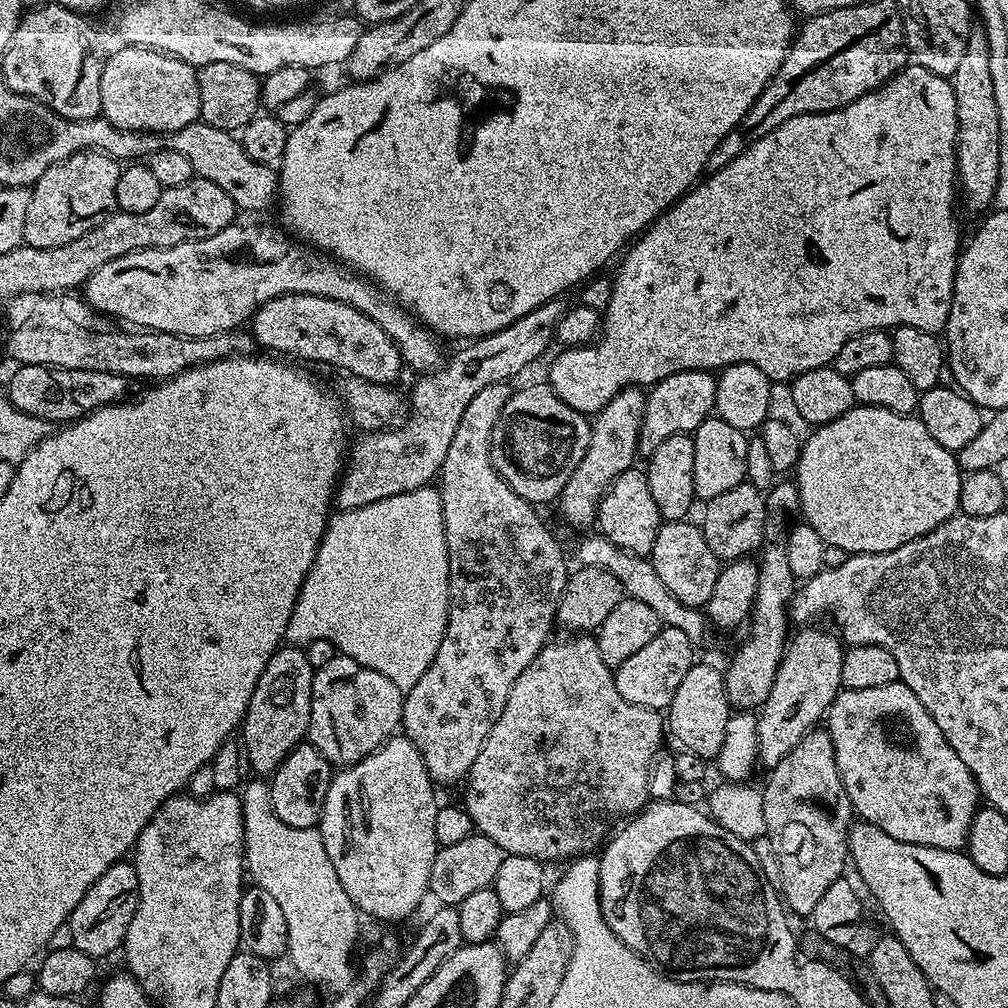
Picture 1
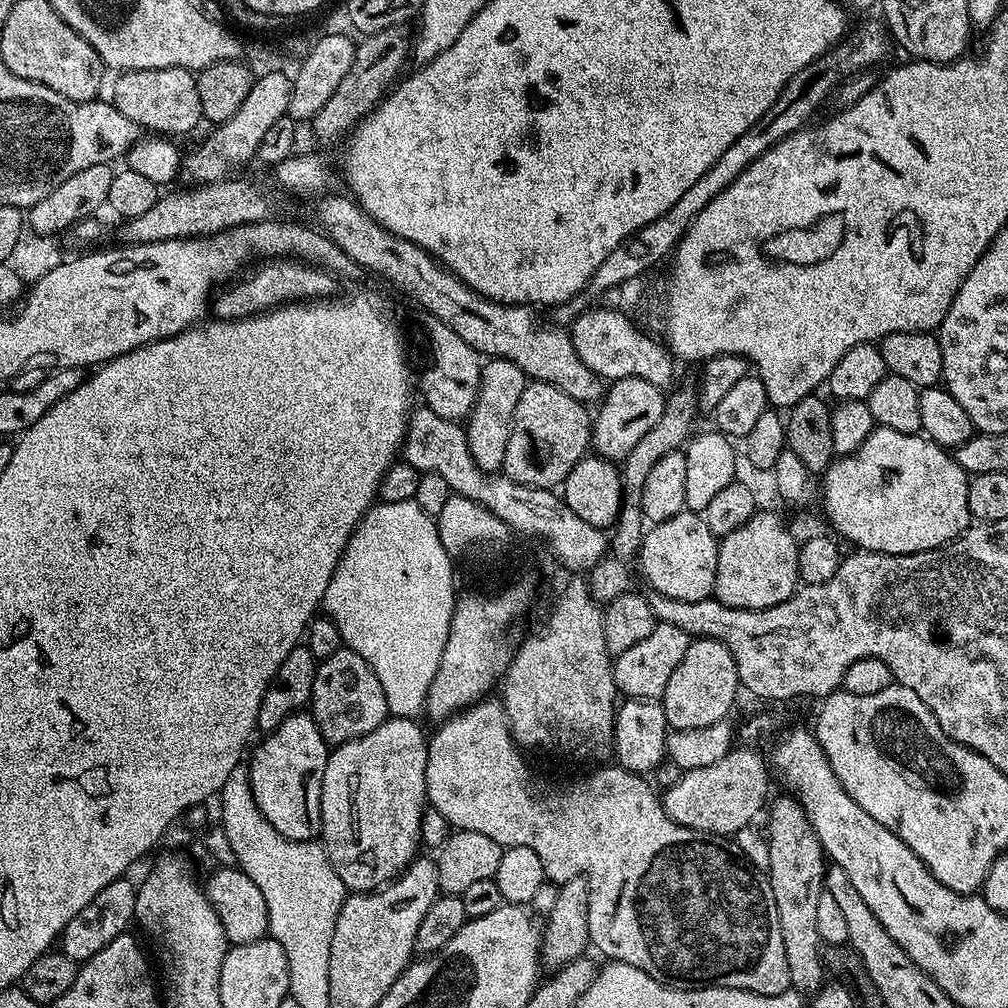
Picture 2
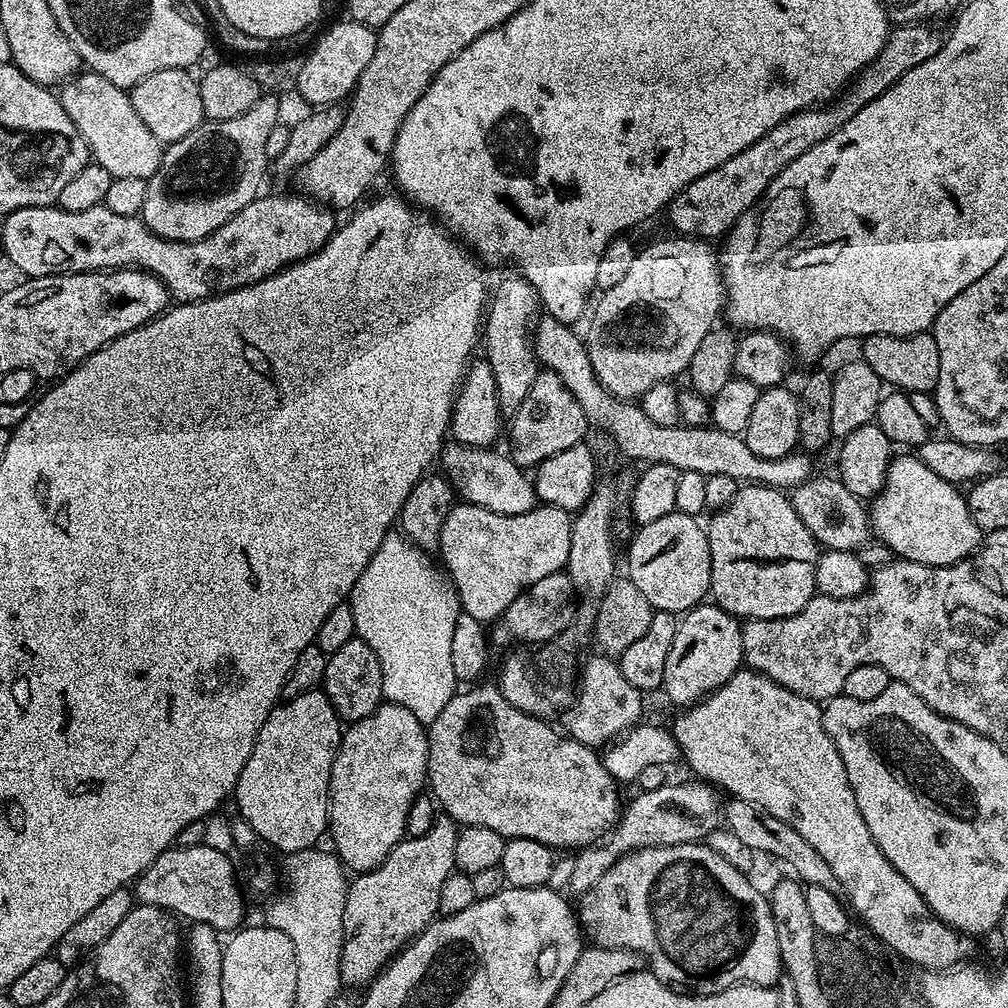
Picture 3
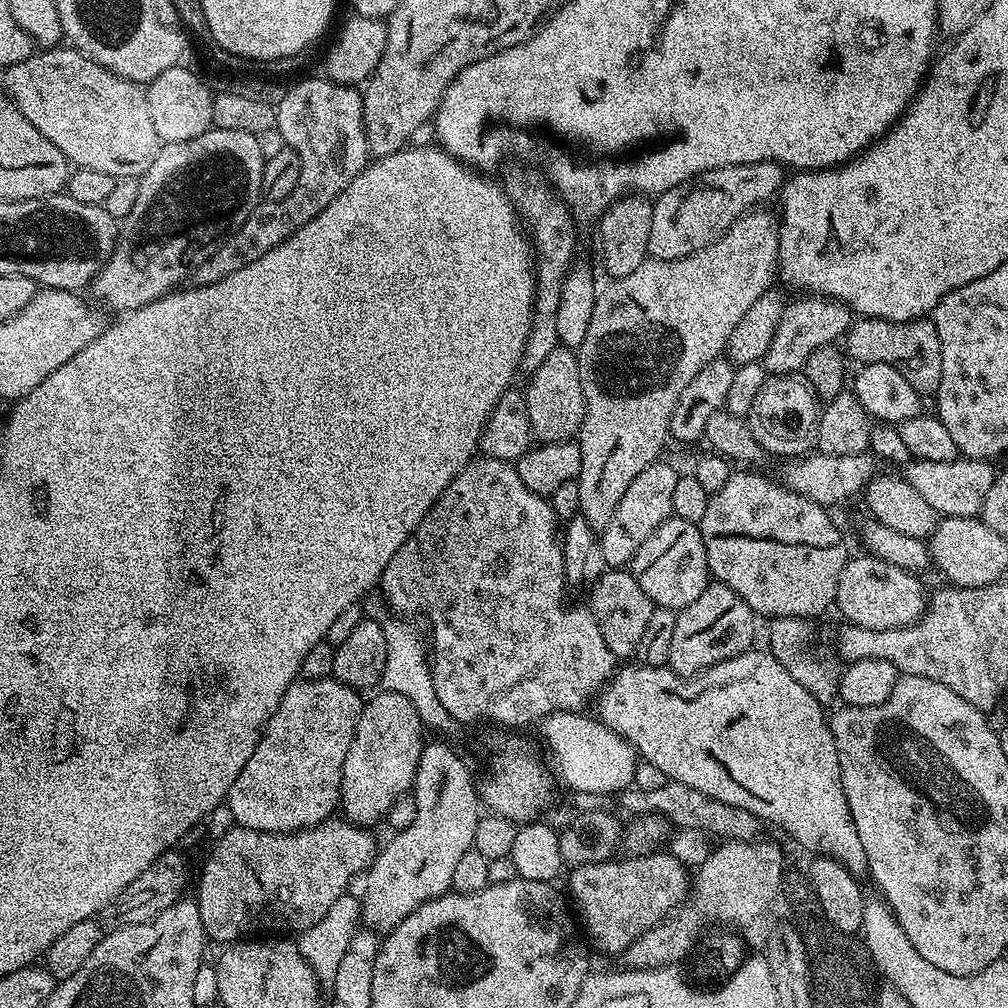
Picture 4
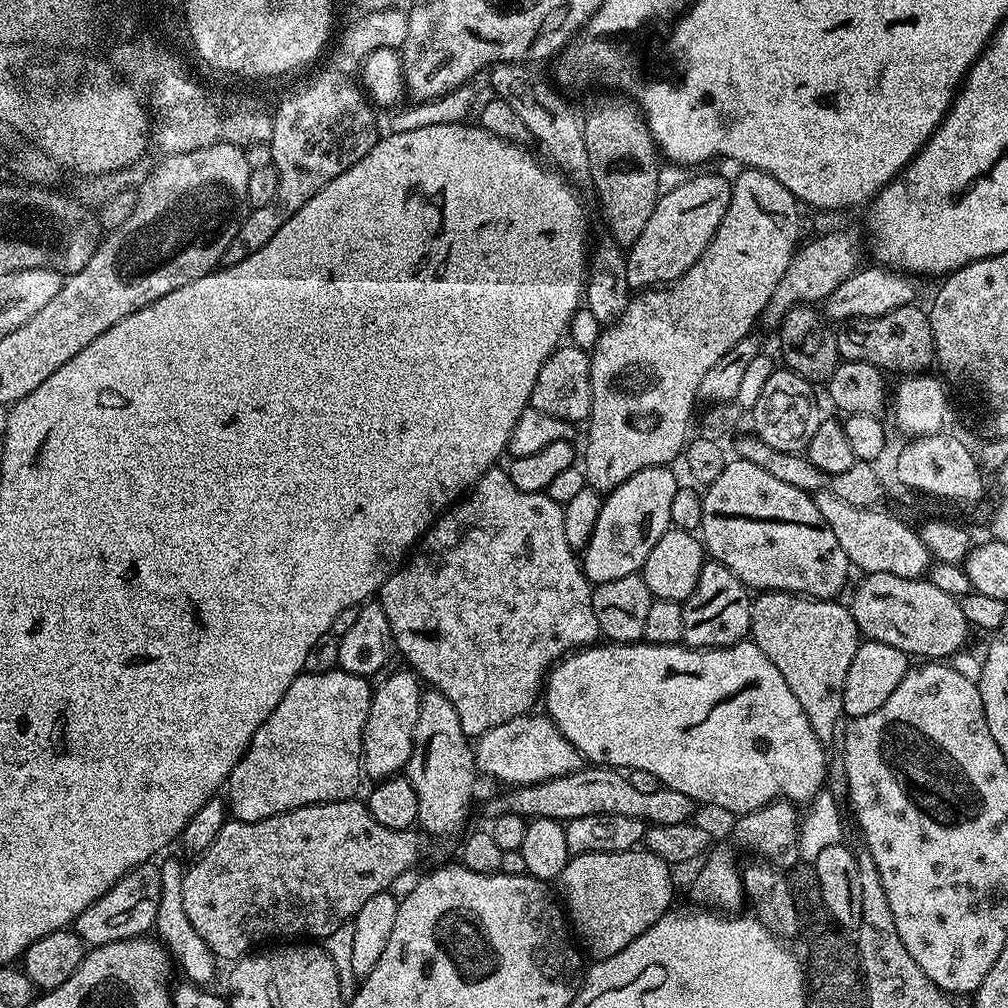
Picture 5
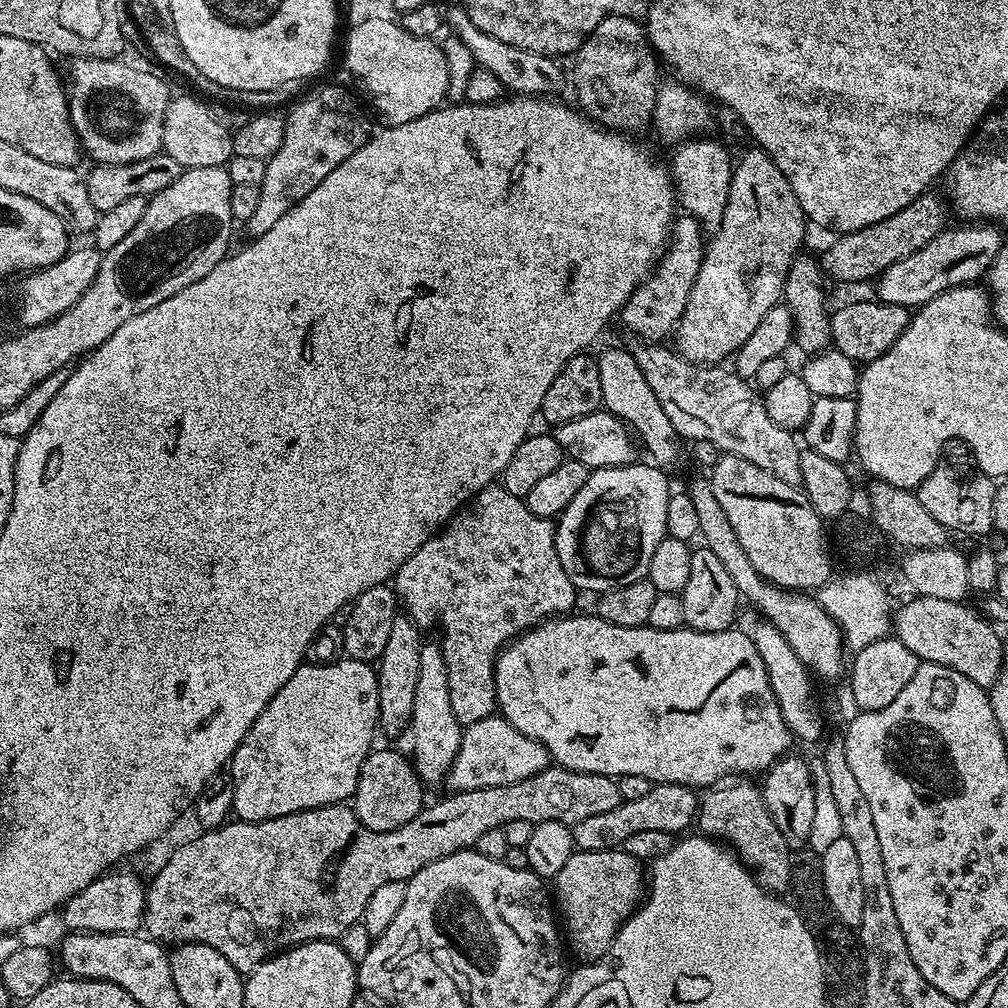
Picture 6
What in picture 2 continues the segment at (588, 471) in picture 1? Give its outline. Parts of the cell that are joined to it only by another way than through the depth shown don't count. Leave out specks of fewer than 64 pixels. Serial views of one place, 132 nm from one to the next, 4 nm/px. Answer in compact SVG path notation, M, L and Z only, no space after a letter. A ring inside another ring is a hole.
M622 378L611 381L599 401L600 409L594 412L592 420L590 444L595 455L613 462L623 461L624 456L630 454L630 450L634 450L634 445L649 430L654 430L658 418L662 418L664 413L665 399L662 389L646 382L646 378Z

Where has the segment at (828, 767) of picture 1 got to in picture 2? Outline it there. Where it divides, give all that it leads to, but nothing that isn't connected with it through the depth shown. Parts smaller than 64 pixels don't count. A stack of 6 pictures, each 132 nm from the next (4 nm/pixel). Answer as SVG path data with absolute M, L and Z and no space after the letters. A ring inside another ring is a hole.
M791 794L783 795L770 804L772 817L766 827L770 866L766 875L770 890L774 890L774 906L778 906L778 926L782 926L782 946L786 946L786 966L790 966L792 988L801 994L815 994L826 980L817 921L818 898L824 891L826 857L800 801Z

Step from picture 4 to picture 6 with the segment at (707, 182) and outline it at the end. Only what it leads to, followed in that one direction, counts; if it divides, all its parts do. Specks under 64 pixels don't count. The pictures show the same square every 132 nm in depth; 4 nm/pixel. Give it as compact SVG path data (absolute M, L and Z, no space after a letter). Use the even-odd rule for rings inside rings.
M689 214L681 215L677 215L672 221L670 239L660 253L654 270L636 287L634 294L630 294L618 313L618 320L633 332L633 337L641 341L660 342L664 340L663 336L673 335L677 322L686 310L694 278L698 278L698 270L704 261L706 240L705 237L700 237L702 224Z

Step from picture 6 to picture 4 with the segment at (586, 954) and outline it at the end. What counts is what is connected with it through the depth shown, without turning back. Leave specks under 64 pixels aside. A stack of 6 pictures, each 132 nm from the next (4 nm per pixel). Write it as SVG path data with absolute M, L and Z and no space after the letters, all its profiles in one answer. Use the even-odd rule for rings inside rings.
M667 850L623 859L609 858L603 864L587 864L567 873L567 895L578 913L583 935L600 952L623 954L638 934L650 930L663 916L679 908L690 891L689 869Z

